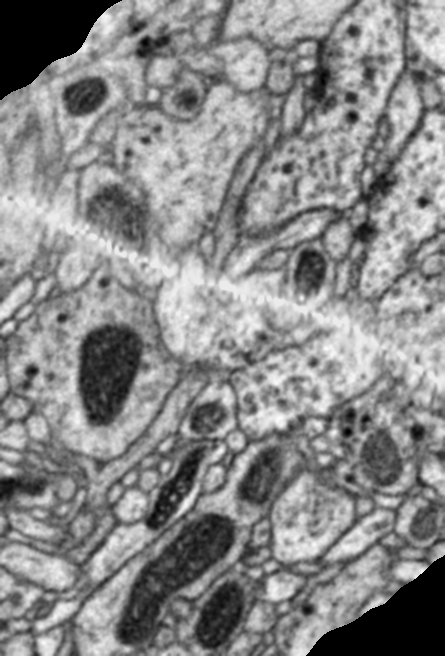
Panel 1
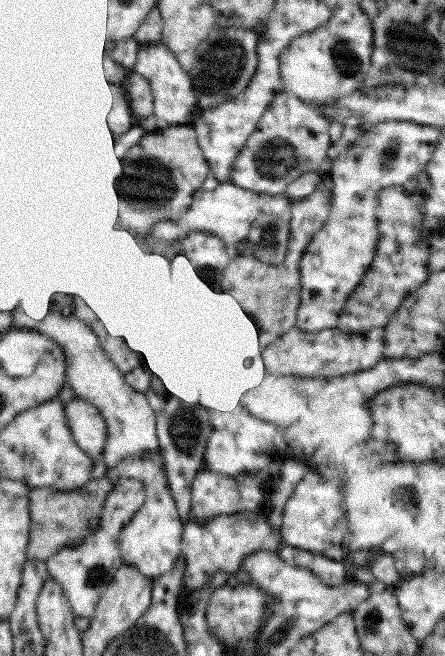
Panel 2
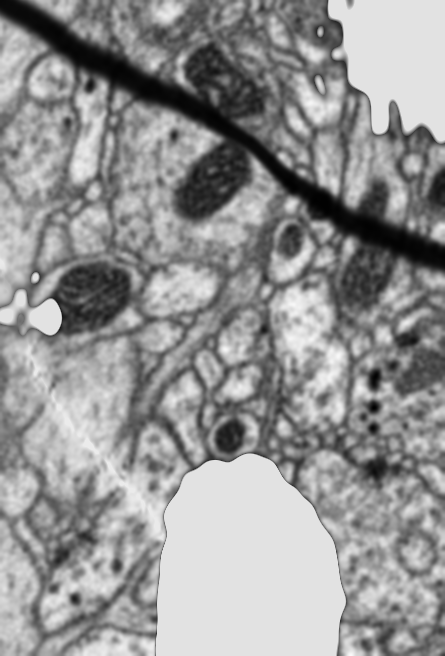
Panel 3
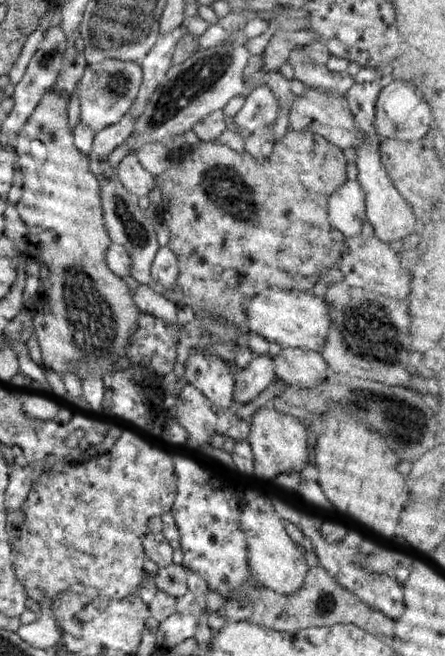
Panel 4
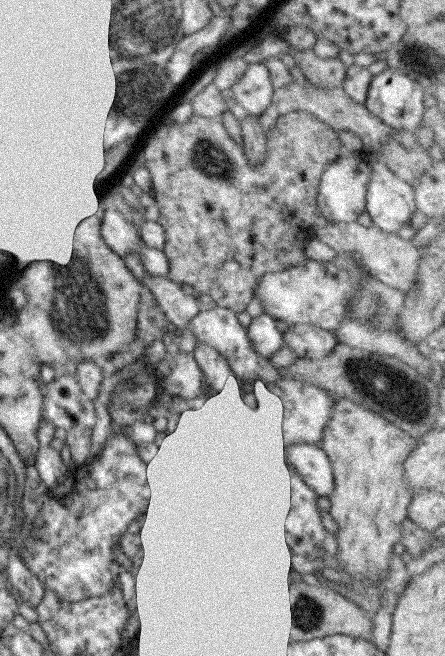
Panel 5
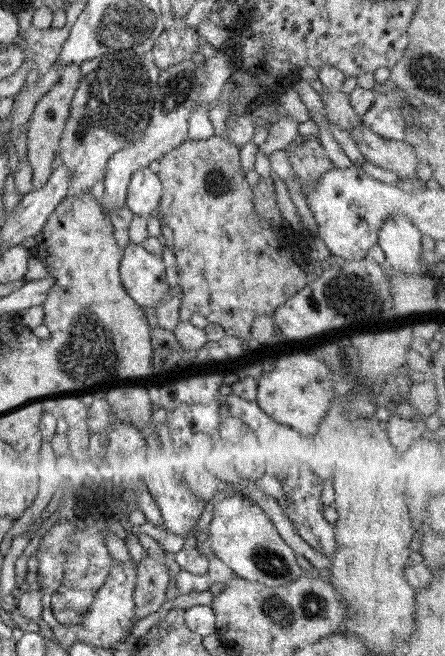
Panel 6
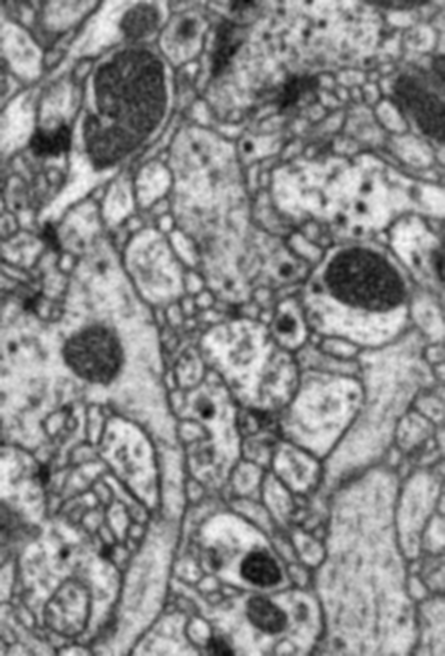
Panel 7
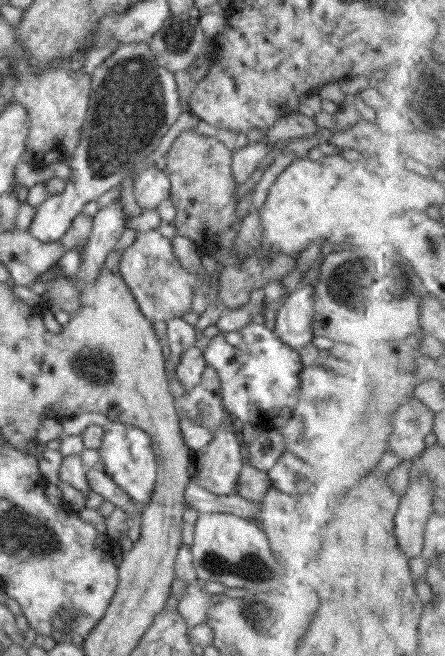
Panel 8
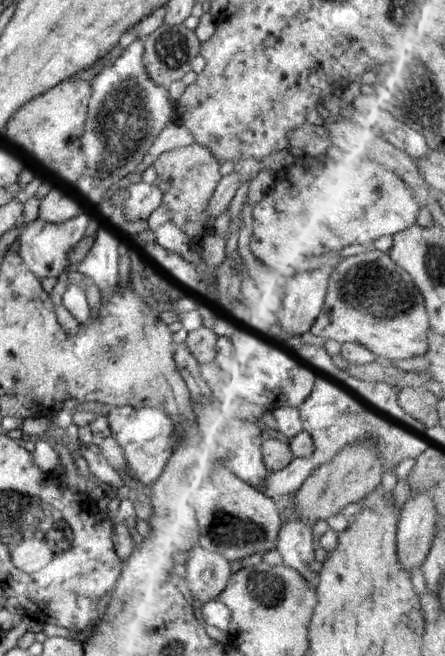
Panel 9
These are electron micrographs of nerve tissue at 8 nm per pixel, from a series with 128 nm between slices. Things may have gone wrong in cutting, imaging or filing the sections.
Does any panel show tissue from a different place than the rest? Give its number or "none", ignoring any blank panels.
2

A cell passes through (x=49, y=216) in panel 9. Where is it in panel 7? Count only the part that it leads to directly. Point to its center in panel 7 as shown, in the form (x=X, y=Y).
(x=129, y=98)

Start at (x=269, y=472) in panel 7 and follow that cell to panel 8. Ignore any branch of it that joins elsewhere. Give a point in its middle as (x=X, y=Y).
(x=282, y=526)

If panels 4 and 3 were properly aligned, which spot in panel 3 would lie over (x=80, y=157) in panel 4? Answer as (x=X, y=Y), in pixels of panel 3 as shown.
(x=350, y=177)

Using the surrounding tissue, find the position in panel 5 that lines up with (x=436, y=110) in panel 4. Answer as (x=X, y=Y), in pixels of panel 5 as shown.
(x=432, y=97)

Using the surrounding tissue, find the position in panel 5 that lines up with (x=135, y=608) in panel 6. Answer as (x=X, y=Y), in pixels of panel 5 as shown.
(x=122, y=614)

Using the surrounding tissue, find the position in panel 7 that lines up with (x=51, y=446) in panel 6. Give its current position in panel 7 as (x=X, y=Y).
(x=65, y=457)

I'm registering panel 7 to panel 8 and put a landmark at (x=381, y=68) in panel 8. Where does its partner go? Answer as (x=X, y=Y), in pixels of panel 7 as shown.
(x=380, y=60)

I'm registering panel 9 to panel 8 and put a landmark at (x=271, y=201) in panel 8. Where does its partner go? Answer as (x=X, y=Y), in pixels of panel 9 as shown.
(x=264, y=210)

